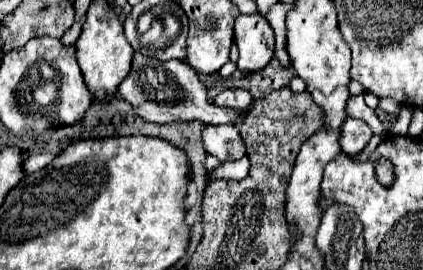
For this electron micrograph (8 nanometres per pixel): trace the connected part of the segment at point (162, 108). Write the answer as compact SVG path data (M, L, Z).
M135 52L133 66L129 76L121 82L119 92L125 100L129 100L135 108L135 112L147 120L157 124L177 122L177 120L201 120L205 124L241 124L249 112L239 112L235 108L217 108L217 104L211 104L207 98L207 90L199 76L187 78L187 68L191 68L185 60L169 60L159 62L155 58L147 58L141 52Z

